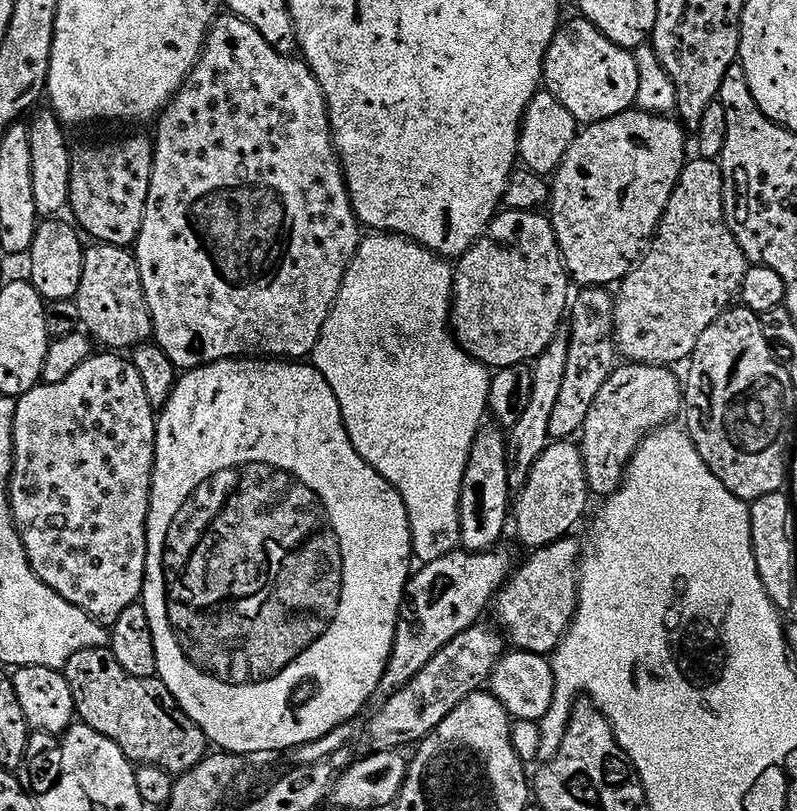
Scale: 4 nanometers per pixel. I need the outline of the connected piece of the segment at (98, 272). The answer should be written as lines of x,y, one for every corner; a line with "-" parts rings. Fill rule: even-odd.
88,268
74,297
76,312
88,327
93,341
105,344
108,350
136,348
153,339
152,315
144,297
139,271
128,268
-
132,271
132,272
131,272
-
92,336
93,337
92,337

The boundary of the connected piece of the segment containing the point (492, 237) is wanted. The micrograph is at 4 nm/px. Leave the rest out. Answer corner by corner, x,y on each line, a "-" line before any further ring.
516,210
516,220
514,220
512,224
504,224
504,228
500,228
500,224
489,224
486,229
486,234
480,236
479,240
472,245
472,248
469,249
455,265
455,277
460,279
460,304
468,304
468,308
464,308
458,313
458,320
460,320
458,331
464,335
464,340
467,341
466,344
469,345
471,351
479,354
485,365
491,366
496,370
514,368
523,365
525,362
535,361
537,357
541,356
543,352
548,349
548,345
551,344
553,340
557,339
558,332
556,332
556,327
559,326
560,319
562,319
563,316
565,319
566,313
570,308
570,298
568,302
570,277
560,257
560,250
556,244
556,237
546,231
545,221
543,224
535,214
536,212
532,210

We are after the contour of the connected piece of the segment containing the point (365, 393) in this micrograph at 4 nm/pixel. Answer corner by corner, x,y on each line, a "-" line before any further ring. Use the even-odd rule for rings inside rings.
374,240
364,246
359,260
356,260
355,268
343,273
336,298
333,300
331,308
328,309
328,317
324,319
319,338
316,339
316,346
310,353
311,363
323,377
324,383
330,386
337,402
340,403
341,425
348,434
348,440
352,444
353,450
378,475
400,491
397,492
399,499
403,500
405,505
412,510
424,508
427,504
442,499
444,487
454,488
454,490
461,487
464,469
474,448
472,439
476,436
478,422
483,418
484,412
486,416
489,411
488,395
492,385
489,369
479,359
454,348
454,344
450,342
450,338
446,334
446,331
452,327
452,321
450,321
452,301
453,284
448,281
448,270
444,268
444,265
433,263
428,255
417,251
417,248
408,247
408,244
400,243
399,240

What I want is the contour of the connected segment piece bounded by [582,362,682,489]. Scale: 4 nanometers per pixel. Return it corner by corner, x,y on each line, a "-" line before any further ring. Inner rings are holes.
625,363
625,368
617,367
604,384
604,388
593,402
589,416
585,418
582,429
582,449
585,458
585,466
588,468
588,482
593,489
600,488
604,484
604,471
619,473
627,465
631,455
640,446
640,441
649,432
667,425
671,416
680,412
680,400
682,404
682,384
676,381
675,371
664,366
654,364

